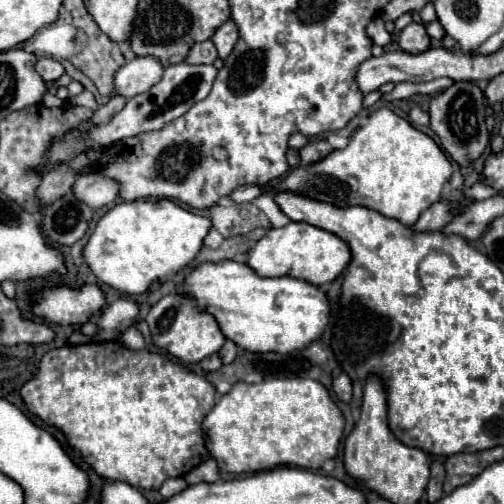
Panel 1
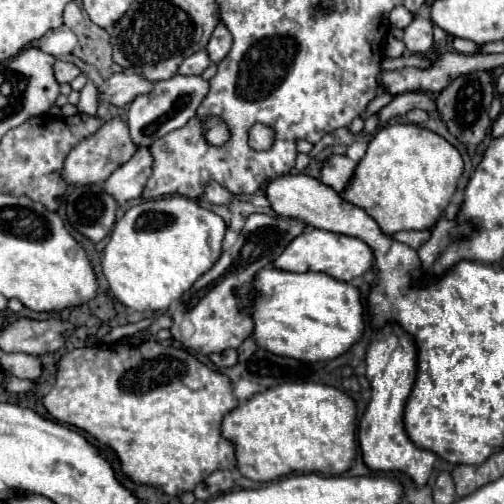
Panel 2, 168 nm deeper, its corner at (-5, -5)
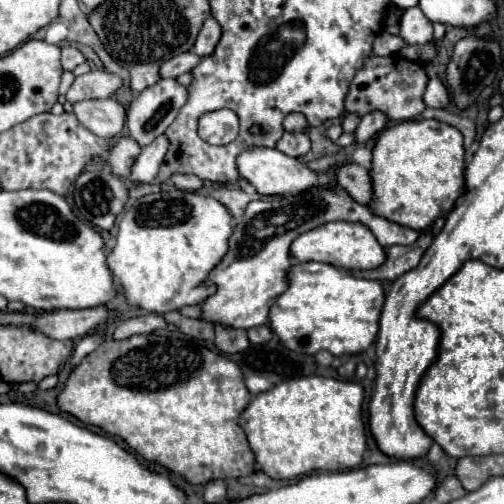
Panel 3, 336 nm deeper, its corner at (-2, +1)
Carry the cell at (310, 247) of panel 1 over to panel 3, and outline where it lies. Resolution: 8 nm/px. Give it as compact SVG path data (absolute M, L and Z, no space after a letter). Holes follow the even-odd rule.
M327 222L315 230L309 230L309 234L301 234L291 244L291 258L295 262L325 262L333 266L341 266L345 270L371 270L383 264L385 260L385 248L377 242L373 232L363 224L351 224L351 222Z

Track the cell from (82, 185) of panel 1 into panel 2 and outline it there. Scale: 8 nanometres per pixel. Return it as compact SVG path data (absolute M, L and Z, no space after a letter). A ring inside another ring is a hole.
M138 148L132 160L122 164L108 180L106 180L106 192L112 194L118 204L128 202L132 198L140 198L142 190L152 174L154 158L150 154L150 148Z

